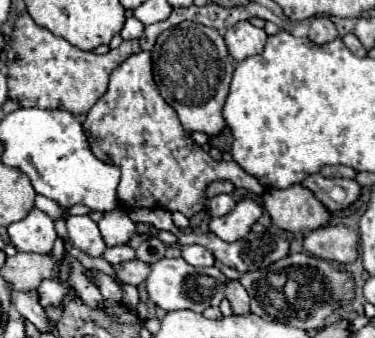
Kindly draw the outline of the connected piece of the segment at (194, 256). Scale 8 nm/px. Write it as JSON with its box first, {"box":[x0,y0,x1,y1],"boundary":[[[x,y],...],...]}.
{"box":[183,244,215,266],"boundary":[[[191,244],[191,246],[185,246],[183,248],[183,258],[191,264],[191,266],[213,266],[215,264],[215,258],[213,254],[199,246],[199,244]]]}

